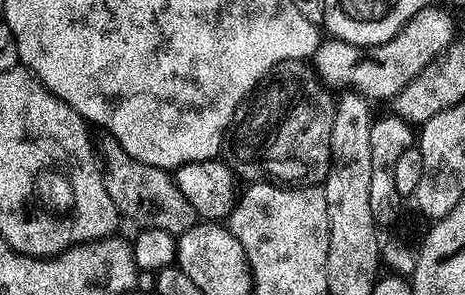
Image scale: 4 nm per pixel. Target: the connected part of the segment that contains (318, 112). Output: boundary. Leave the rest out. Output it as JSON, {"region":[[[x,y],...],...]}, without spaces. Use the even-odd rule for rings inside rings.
{"region":[[[296,58],[295,60],[287,60],[280,62],[274,66],[264,78],[258,82],[257,87],[253,89],[252,94],[239,104],[239,108],[235,112],[233,122],[229,125],[229,132],[227,135],[227,154],[229,150],[229,158],[227,157],[228,165],[231,167],[234,175],[241,174],[245,180],[257,180],[264,176],[266,179],[272,180],[274,183],[280,184],[286,188],[300,188],[306,186],[321,186],[324,183],[325,177],[329,175],[329,166],[332,164],[331,160],[331,124],[335,124],[335,108],[337,107],[334,95],[331,93],[330,87],[321,81],[316,69],[308,61]]]}

